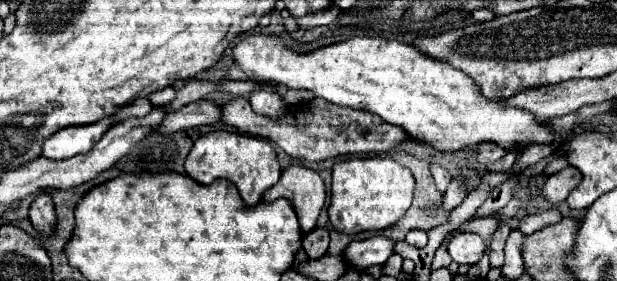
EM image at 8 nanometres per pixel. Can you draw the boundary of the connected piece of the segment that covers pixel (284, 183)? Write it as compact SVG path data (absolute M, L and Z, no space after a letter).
M292 164L282 172L280 180L272 188L268 188L268 192L264 192L266 202L278 198L290 200L298 214L302 232L310 232L316 226L320 208L324 206L326 186L314 170L302 164Z

